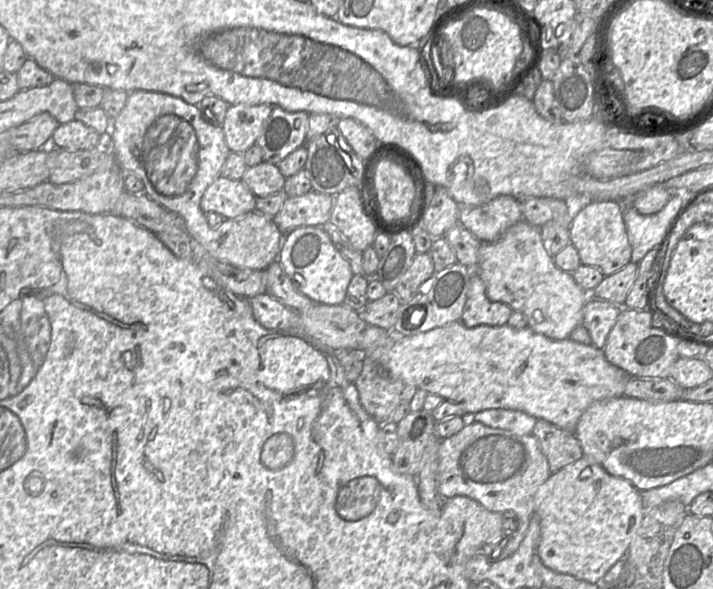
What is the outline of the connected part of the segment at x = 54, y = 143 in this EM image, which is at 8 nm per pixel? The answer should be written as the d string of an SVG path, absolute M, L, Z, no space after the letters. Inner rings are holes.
M73 119L72 121L58 125L47 147L70 151L89 150L95 148L99 137L100 134L93 128Z

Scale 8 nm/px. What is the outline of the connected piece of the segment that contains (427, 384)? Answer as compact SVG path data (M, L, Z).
M455 321L427 332L394 337L391 342L387 342L385 345L377 348L367 348L367 350L360 354L363 358L371 358L378 362L393 379L401 380L404 384L414 385L418 389L425 390L427 393L439 395L444 400L456 403L462 407L469 419L473 419L475 413L487 409L502 408L520 410L536 419L547 420L555 426L571 433L575 432L575 428L581 415L591 404L597 401L624 396L627 376L629 376L622 369L609 363L605 358L602 349L596 348L593 344L581 344L573 341L570 337L564 340L552 340L542 334L536 333L528 326L523 329L517 329L508 324L502 326L479 325L473 328L468 328L464 326L461 321Z

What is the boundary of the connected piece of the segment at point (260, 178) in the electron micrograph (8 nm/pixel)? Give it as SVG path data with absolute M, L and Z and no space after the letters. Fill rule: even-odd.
M263 161L247 167L241 180L256 197L267 197L282 192L286 178L277 165Z

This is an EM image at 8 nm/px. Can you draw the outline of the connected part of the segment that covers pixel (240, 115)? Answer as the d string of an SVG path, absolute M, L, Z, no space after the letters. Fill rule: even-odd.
M267 104L228 106L222 128L230 151L245 153L254 145L272 110Z

